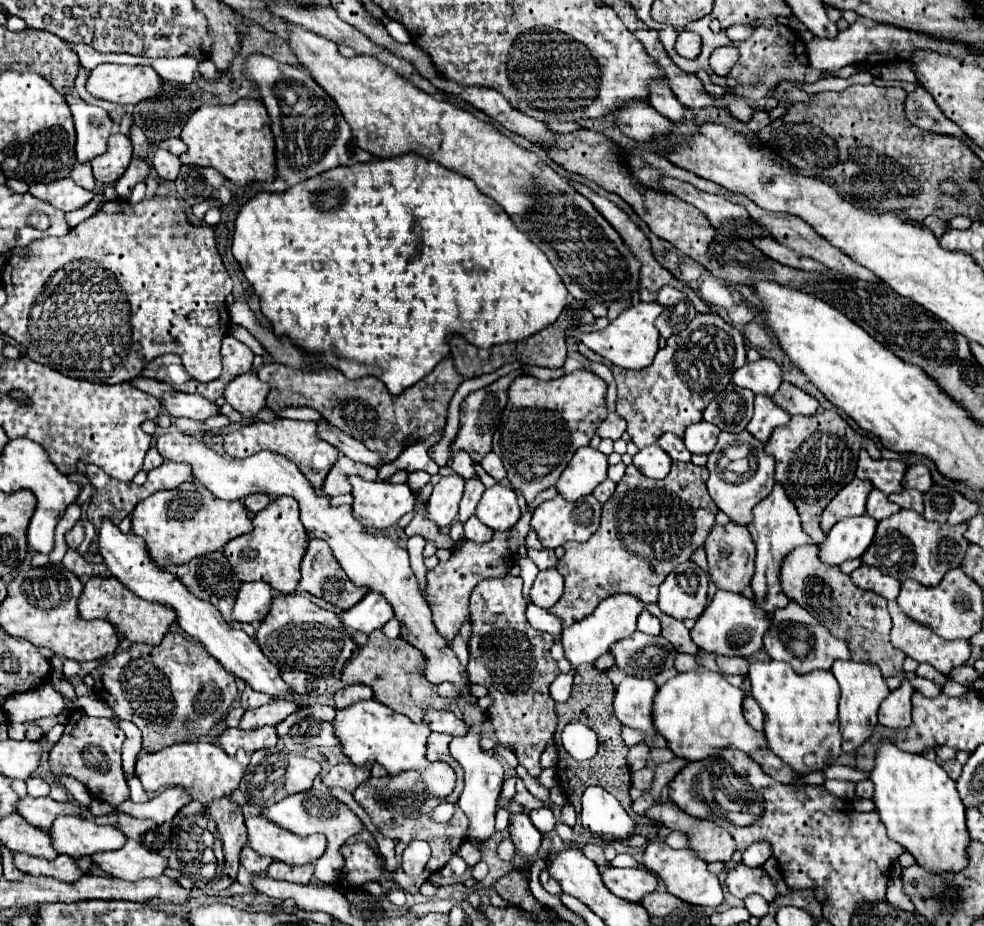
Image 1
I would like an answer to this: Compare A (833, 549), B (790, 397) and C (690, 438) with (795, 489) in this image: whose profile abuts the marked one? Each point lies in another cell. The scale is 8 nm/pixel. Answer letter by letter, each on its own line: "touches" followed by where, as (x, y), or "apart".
A: touches (824, 540)
B: touches (806, 415)
C: apart

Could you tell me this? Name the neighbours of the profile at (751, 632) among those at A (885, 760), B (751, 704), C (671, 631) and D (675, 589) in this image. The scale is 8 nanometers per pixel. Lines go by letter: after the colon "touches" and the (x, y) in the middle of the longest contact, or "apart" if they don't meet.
A: apart
B: apart
C: touches (694, 641)
D: touches (704, 610)

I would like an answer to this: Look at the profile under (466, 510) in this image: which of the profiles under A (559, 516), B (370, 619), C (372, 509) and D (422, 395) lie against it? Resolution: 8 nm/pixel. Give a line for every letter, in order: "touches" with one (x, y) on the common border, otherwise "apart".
A: apart
B: apart
C: apart
D: apart

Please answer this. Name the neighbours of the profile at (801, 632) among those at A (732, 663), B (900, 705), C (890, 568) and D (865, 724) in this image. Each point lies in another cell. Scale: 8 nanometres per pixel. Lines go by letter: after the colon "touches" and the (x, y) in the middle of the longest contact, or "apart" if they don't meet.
A: apart
B: apart
C: apart
D: touches (837, 659)

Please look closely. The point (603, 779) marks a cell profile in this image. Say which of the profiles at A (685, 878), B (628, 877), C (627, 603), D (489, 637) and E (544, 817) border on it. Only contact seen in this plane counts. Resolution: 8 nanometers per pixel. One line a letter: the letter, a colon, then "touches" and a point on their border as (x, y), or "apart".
A: apart
B: apart
C: touches (586, 666)
D: touches (557, 719)
E: apart

